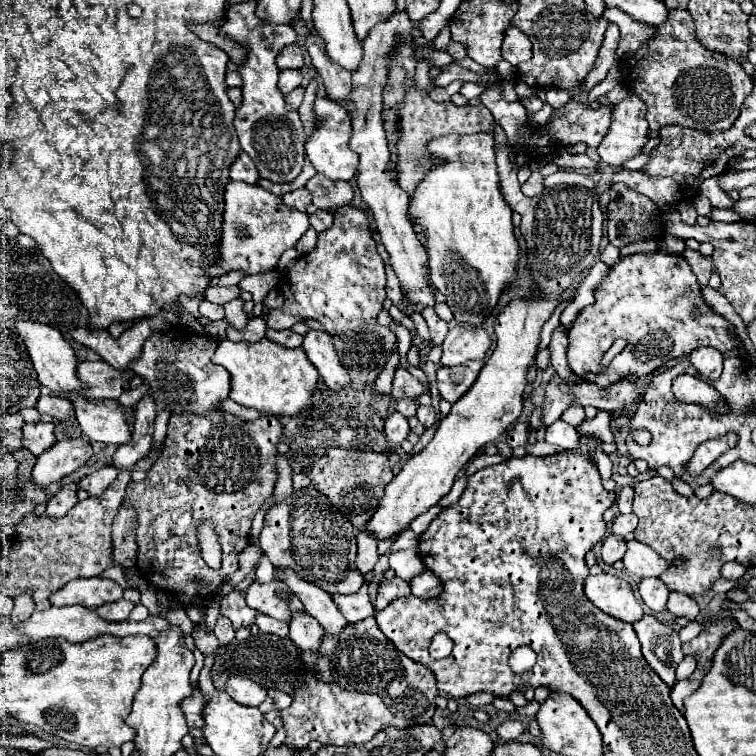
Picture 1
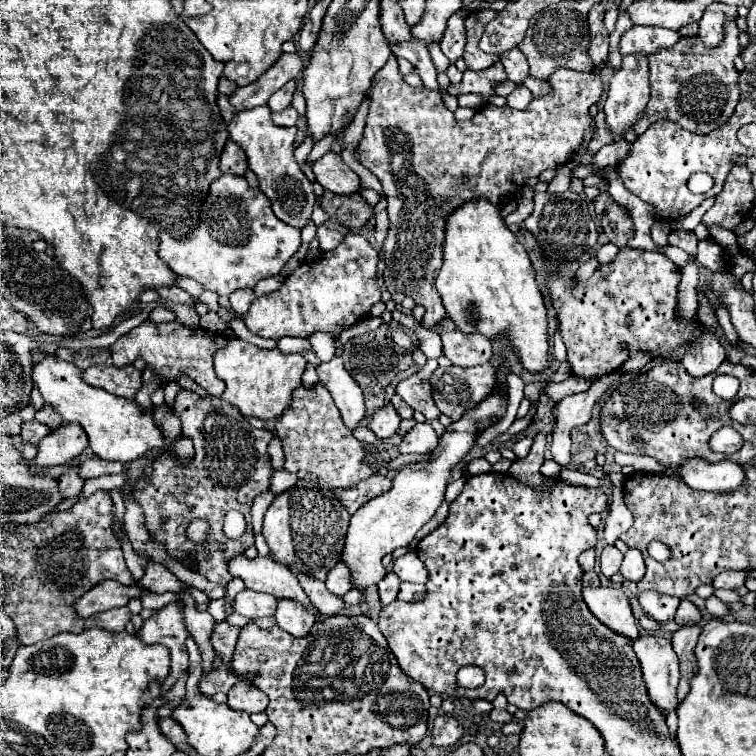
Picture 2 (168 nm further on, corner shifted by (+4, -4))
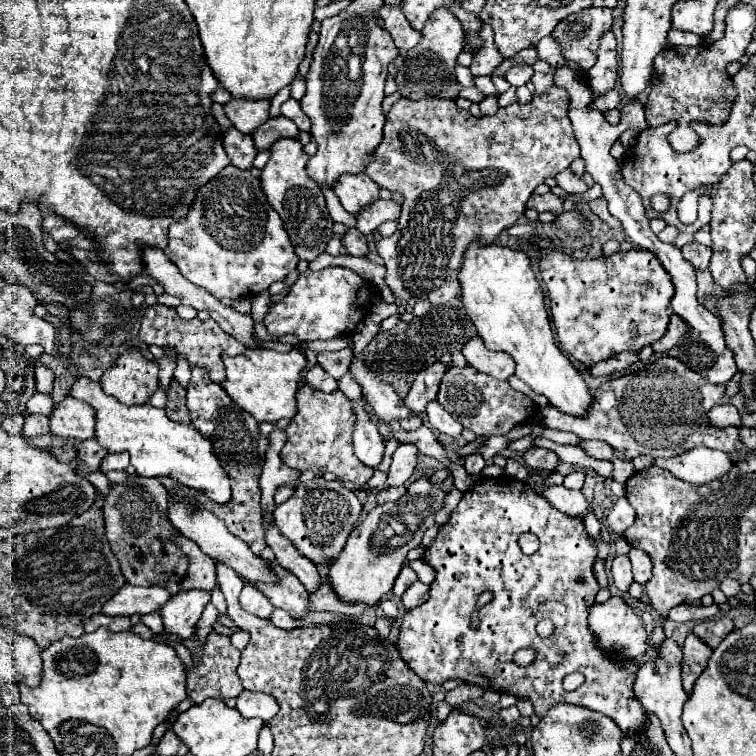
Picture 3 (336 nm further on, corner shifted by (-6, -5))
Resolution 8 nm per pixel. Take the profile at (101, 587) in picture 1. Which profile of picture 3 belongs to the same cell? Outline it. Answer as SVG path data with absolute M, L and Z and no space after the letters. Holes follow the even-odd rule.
M124 584L120 592L108 604L104 604L102 612L106 616L134 616L134 614L150 614L160 610L170 600L170 592L160 586L132 586Z

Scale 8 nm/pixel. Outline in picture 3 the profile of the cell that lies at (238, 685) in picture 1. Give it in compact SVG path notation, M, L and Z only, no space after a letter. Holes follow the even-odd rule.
M244 690L236 698L236 710L244 718L260 718L260 720L268 722L278 714L278 704L276 704L276 700L272 700L272 696L268 696L264 692Z

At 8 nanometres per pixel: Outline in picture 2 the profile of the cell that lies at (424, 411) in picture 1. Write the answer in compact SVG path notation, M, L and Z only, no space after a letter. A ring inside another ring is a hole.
M418 423L412 431L408 431L404 441L398 445L398 451L400 453L426 455L432 449L436 449L436 445L438 445L438 435L432 429L432 425L430 423Z

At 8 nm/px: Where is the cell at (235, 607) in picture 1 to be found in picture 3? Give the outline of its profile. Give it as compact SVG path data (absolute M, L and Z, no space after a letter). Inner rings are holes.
M162 632L164 640L170 642L180 642L192 652L192 668L188 670L188 698L194 704L202 704L206 698L216 698L216 700L228 700L228 698L238 698L238 694L244 690L240 680L238 680L238 664L240 664L240 650L236 650L230 642L230 638L225 635L210 632L206 636L206 644L198 642L198 636L194 634L194 640L180 640L174 634Z

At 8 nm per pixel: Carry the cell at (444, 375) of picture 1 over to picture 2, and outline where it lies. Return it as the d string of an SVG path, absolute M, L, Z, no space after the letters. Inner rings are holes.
M490 363L476 367L438 367L432 375L432 397L436 407L450 419L460 419L462 411L478 405L496 385L496 367Z

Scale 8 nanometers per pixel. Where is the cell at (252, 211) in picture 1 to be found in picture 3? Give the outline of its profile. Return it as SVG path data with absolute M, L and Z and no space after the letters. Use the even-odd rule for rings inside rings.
M232 164L196 192L186 218L170 224L164 254L192 284L216 298L230 300L268 290L272 282L284 280L298 264L280 216L268 208L260 180Z

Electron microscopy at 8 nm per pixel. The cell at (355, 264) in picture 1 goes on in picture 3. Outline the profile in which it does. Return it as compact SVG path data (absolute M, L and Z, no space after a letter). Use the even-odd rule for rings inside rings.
M330 266L320 272L306 270L298 276L288 296L284 296L282 302L270 306L264 324L272 336L294 334L304 342L350 336L354 326L368 314L370 300L370 284L348 268Z

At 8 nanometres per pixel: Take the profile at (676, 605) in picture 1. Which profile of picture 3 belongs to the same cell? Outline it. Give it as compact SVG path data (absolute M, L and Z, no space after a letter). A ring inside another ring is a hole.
M722 616L722 618L716 618L716 620L702 620L702 622L696 622L694 626L694 634L706 642L710 648L716 648L732 630L734 630L734 622L732 618L728 616Z

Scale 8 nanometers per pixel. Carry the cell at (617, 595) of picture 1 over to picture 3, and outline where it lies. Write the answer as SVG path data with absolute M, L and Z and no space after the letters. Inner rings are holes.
M612 596L604 604L596 604L590 608L590 618L588 618L588 628L594 632L598 646L606 656L612 656L614 660L636 660L646 652L646 630L636 612L618 596Z

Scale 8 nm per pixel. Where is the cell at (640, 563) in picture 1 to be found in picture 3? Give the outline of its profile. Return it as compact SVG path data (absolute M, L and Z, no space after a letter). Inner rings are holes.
M632 548L628 552L628 558L630 558L632 568L634 568L634 580L638 584L646 584L650 580L650 576L652 576L652 560L650 560L650 556L640 548Z

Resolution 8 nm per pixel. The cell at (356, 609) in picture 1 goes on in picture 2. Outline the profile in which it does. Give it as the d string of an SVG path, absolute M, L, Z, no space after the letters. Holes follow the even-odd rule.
M298 575L298 579L300 579L304 591L308 593L310 601L318 607L318 611L322 615L332 617L332 615L342 615L344 613L344 607L346 607L344 599L338 597L338 595L334 595L334 593L330 593L322 581L310 579L306 575Z

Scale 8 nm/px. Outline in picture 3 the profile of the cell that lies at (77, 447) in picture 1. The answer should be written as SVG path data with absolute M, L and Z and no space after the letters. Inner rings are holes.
M68 394L62 402L54 404L50 428L58 438L88 440L94 436L94 408Z

